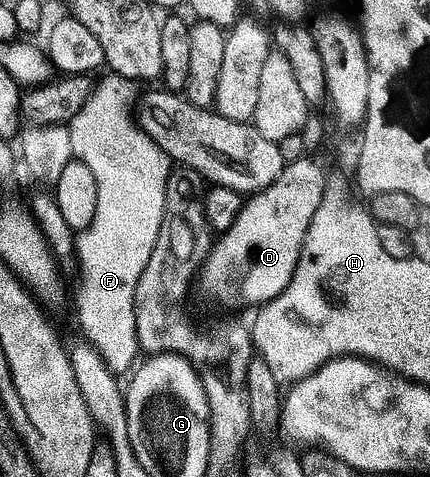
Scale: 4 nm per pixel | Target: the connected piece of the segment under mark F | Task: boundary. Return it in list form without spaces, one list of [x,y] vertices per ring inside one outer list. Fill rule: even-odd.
[[[110,75],[107,81],[97,82],[86,105],[68,122],[74,156],[89,167],[96,178],[96,187],[100,187],[96,219],[92,219],[92,227],[76,237],[76,265],[82,268],[82,282],[78,285],[78,321],[86,332],[85,340],[98,350],[115,375],[129,374],[140,357],[134,306],[136,283],[140,283],[140,275],[144,275],[144,267],[148,267],[148,259],[152,259],[152,247],[156,247],[156,239],[164,223],[166,188],[172,172],[170,158],[132,116],[134,89],[135,82]]]

